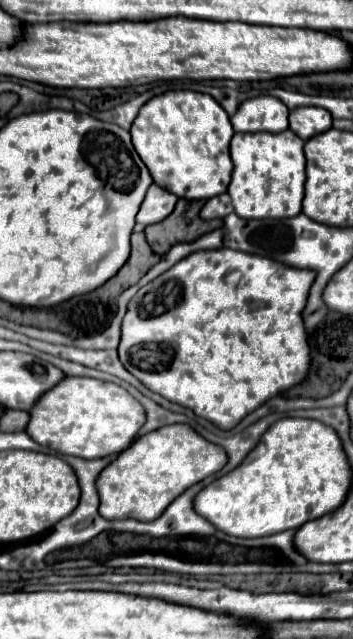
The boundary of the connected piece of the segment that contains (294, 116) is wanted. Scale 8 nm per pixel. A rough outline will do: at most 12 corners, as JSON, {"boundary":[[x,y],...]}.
{"boundary":[[317,106],[289,112],[289,128],[309,140],[331,128],[331,114]]}

